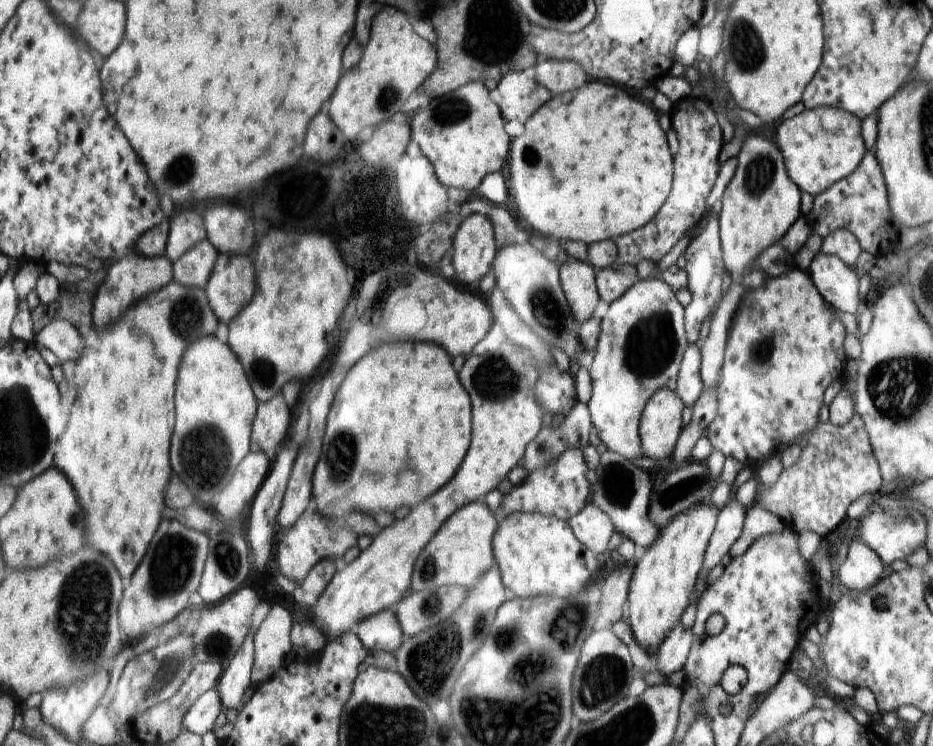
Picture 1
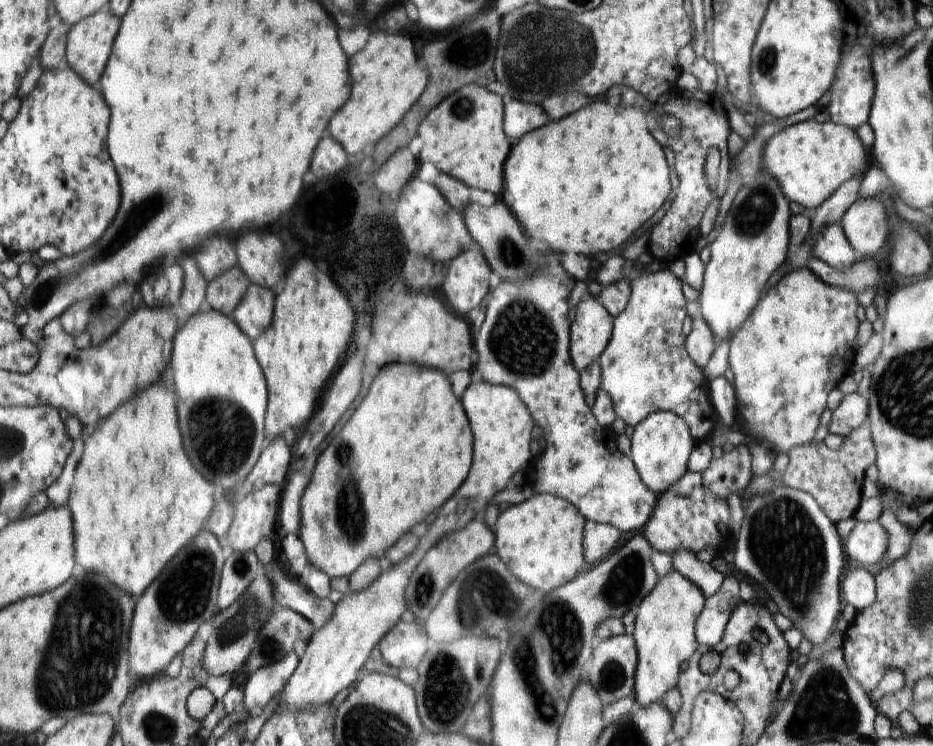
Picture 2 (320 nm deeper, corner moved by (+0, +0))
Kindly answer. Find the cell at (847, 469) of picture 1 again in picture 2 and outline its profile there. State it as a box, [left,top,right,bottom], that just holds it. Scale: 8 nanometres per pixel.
[780,422,876,524]

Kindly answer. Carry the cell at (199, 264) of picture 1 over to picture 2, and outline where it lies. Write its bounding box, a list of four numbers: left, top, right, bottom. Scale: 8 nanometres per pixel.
[206,265,251,317]

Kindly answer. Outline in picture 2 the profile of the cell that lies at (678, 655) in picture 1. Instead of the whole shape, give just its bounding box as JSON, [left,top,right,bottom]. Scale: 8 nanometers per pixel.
[695,574,740,647]

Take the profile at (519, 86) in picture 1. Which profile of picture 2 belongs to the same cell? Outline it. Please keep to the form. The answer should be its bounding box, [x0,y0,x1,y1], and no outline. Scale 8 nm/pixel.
[504,99,548,139]

